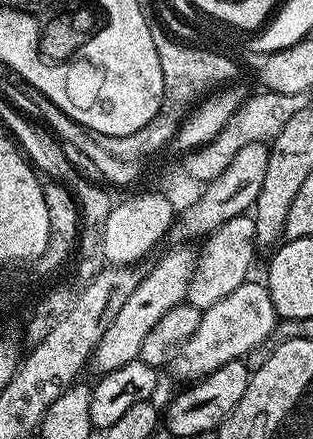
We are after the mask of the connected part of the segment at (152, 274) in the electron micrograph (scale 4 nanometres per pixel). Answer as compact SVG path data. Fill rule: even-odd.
M171 248L167 255L152 268L151 271L143 274L142 282L133 290L132 296L126 300L113 323L108 328L97 348L92 354L91 366L99 374L107 374L109 371L116 371L125 364L134 362L139 357L139 352L144 346L145 337L149 334L157 321L177 307L180 307L186 299L188 284L195 271L196 251L183 250L187 248Z

